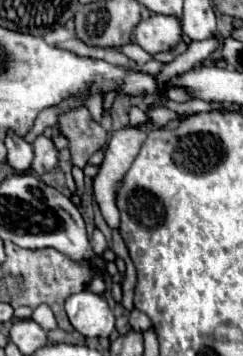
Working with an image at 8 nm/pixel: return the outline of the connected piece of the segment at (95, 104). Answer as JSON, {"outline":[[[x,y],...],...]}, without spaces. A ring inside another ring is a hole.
{"outline":[[[93,94],[91,98],[87,98],[85,106],[91,112],[91,118],[95,122],[101,122],[101,118],[103,118],[103,96],[101,94]]]}

